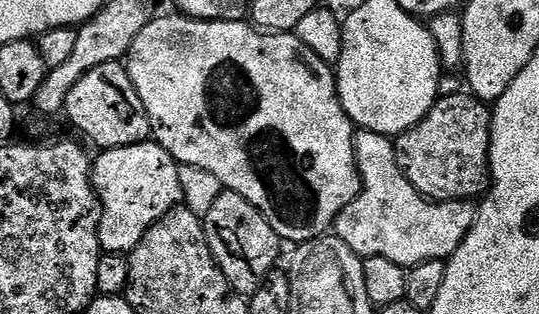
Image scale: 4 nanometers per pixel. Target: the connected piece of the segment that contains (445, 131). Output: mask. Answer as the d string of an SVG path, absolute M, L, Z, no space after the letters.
M470 92L440 96L420 122L394 138L395 155L403 174L429 201L482 198L491 180L492 110Z

